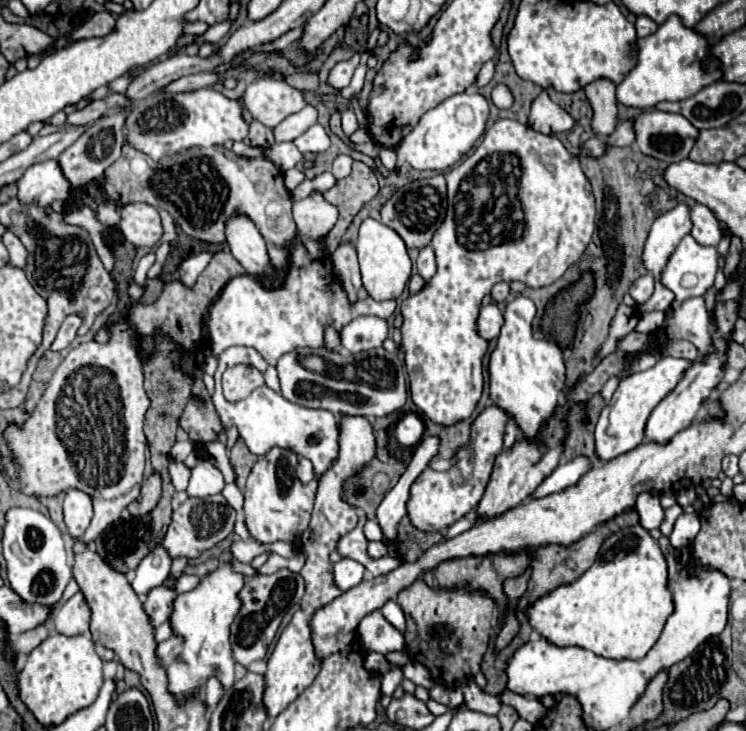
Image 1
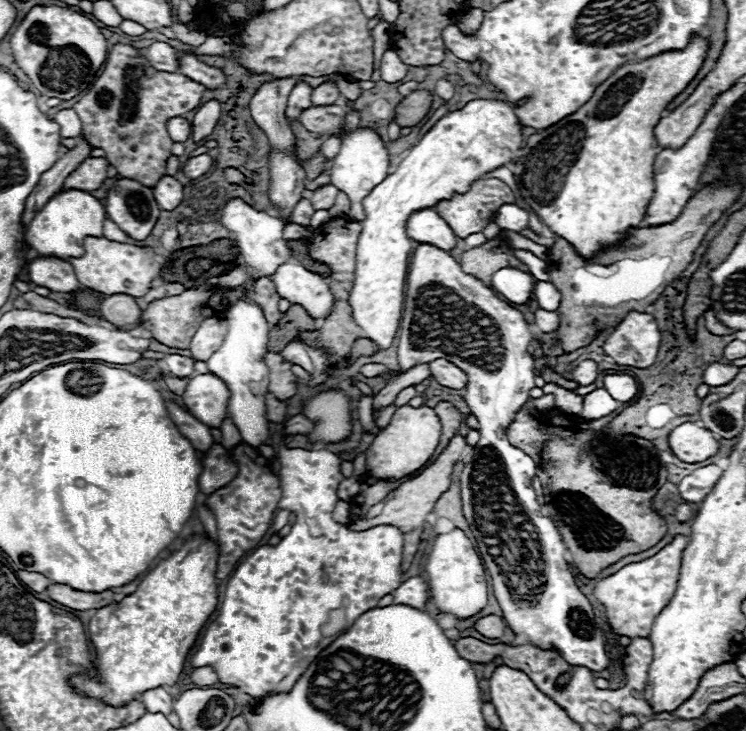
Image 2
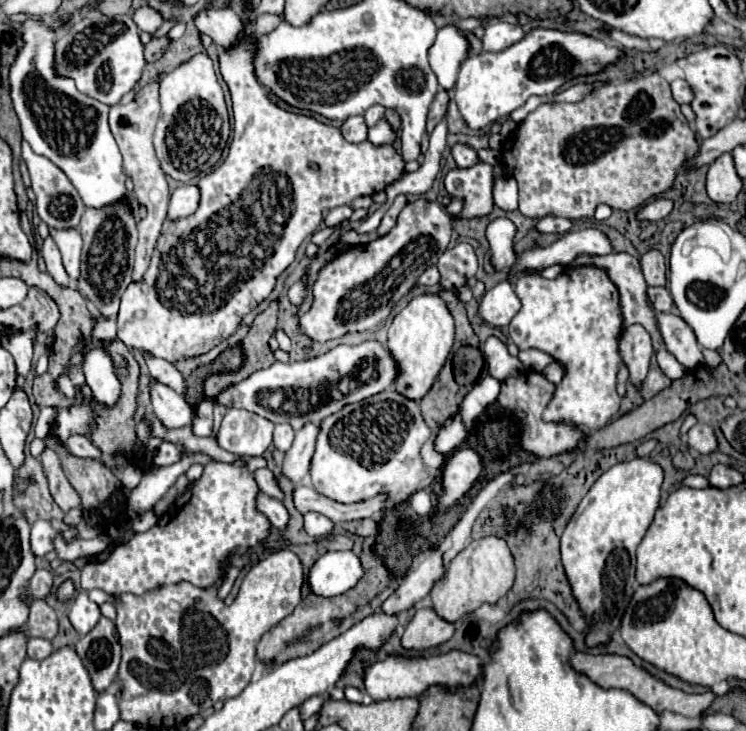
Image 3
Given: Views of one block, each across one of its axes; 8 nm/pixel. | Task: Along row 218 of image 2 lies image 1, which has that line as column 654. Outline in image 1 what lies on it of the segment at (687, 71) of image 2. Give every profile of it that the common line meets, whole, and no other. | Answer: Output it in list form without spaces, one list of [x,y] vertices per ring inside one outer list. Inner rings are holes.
[[[638,524],[614,532],[602,544],[596,562],[578,580],[532,602],[526,618],[538,636],[554,646],[580,646],[612,660],[642,660],[674,610],[666,582],[666,558],[658,542]]]

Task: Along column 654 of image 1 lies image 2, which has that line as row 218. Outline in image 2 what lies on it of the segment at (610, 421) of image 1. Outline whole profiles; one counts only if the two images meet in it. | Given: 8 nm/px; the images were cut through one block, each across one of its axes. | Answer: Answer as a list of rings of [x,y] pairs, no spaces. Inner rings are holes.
[[[472,100],[462,110],[450,112],[444,118],[440,118],[424,134],[424,138],[408,150],[398,170],[390,174],[382,184],[378,184],[364,198],[366,218],[360,222],[362,232],[356,244],[356,272],[354,272],[354,284],[352,284],[348,302],[352,306],[354,322],[364,330],[364,336],[372,340],[380,350],[386,350],[392,344],[402,318],[406,266],[408,266],[408,256],[412,252],[412,242],[406,234],[406,216],[410,216],[410,212],[418,208],[432,208],[440,200],[448,200],[454,192],[466,192],[474,180],[510,162],[514,154],[520,150],[520,146],[522,146],[522,126],[518,124],[518,118],[514,116],[512,106],[508,102]]]

